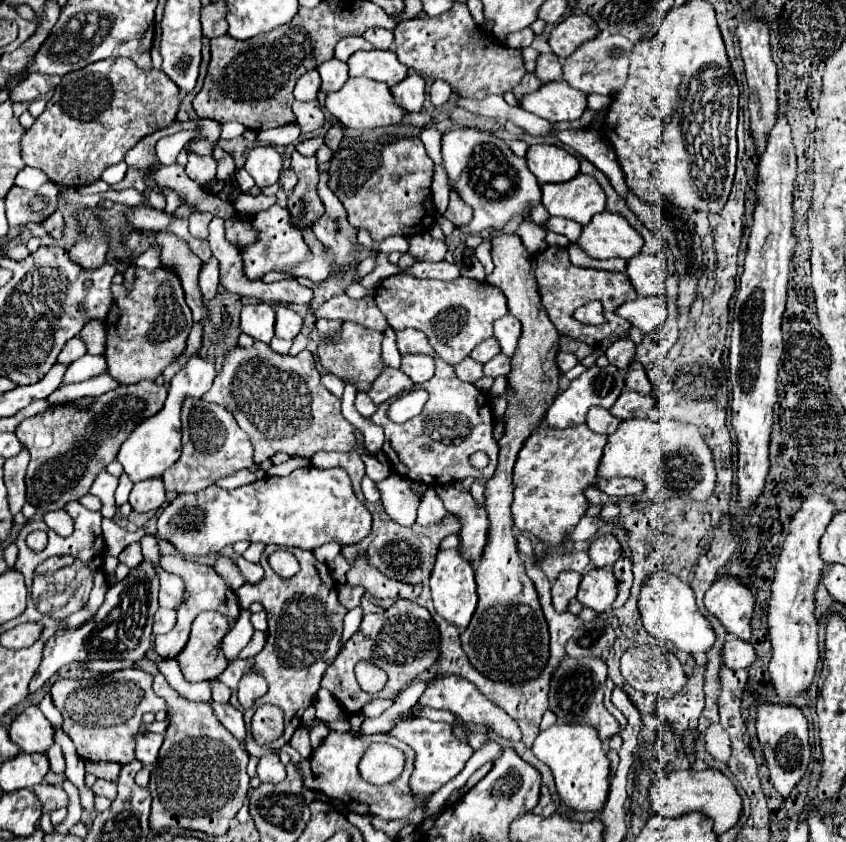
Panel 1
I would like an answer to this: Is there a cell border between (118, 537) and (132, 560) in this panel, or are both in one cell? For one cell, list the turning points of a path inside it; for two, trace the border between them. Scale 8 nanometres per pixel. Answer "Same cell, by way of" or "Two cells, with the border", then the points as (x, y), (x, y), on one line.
Two cells, with the border (117, 557), (120, 555), (120, 552), (122, 552), (122, 550), (124, 550), (124, 548), (128, 546), (128, 544), (131, 544), (132, 542), (139, 542)

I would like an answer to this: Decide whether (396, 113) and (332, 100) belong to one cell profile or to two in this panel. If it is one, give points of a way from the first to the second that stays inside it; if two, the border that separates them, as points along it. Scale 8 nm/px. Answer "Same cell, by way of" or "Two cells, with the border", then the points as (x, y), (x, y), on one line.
Same cell, by way of (363, 98)

